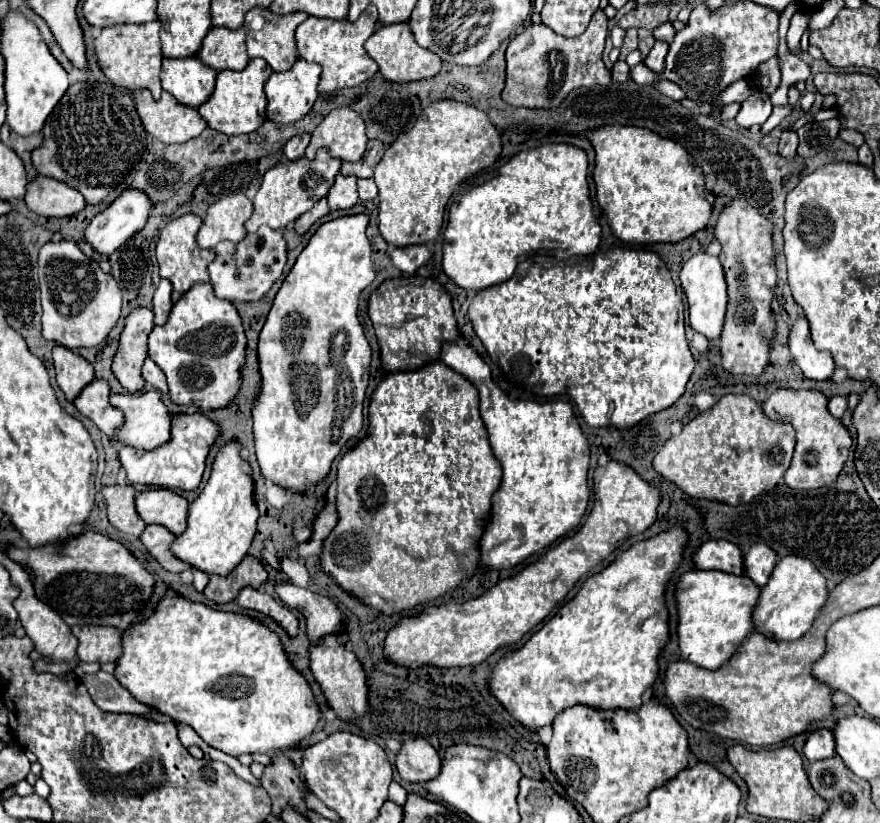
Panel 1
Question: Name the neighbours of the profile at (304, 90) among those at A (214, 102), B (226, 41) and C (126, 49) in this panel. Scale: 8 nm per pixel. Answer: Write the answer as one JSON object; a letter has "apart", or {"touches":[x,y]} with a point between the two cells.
{"A":{"touches":[266,96]},"B":"apart","C":"apart"}

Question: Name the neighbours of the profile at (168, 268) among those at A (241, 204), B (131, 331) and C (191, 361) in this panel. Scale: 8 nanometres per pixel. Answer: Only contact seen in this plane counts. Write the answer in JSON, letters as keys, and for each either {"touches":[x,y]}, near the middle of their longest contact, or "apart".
{"A":{"touches":[196,240]},"B":"apart","C":{"touches":[190,287]}}

